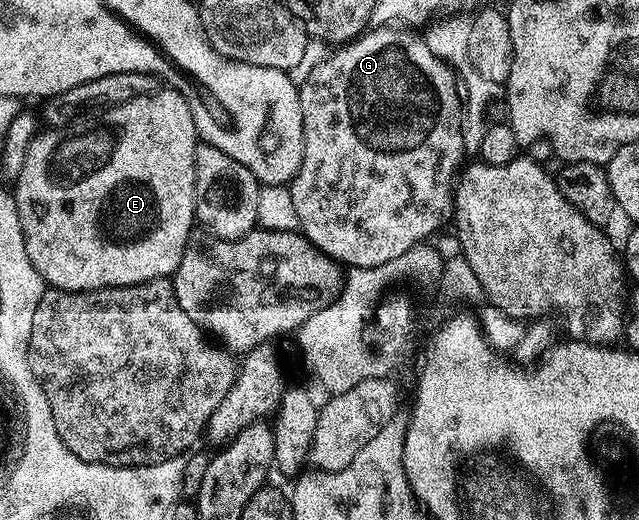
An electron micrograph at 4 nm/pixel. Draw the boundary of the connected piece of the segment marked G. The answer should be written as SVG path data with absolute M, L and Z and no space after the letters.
M376 26L365 31L347 44L329 51L315 64L312 73L299 85L300 105L302 106L302 130L304 131L304 149L302 162L295 178L290 182L294 211L298 213L299 231L320 252L326 253L331 260L341 266L354 268L373 268L390 262L393 258L406 254L415 244L425 243L444 223L449 223L454 212L454 185L461 171L460 159L464 156L464 121L466 108L462 103L462 88L456 85L456 76L445 57L417 34L404 26Z

